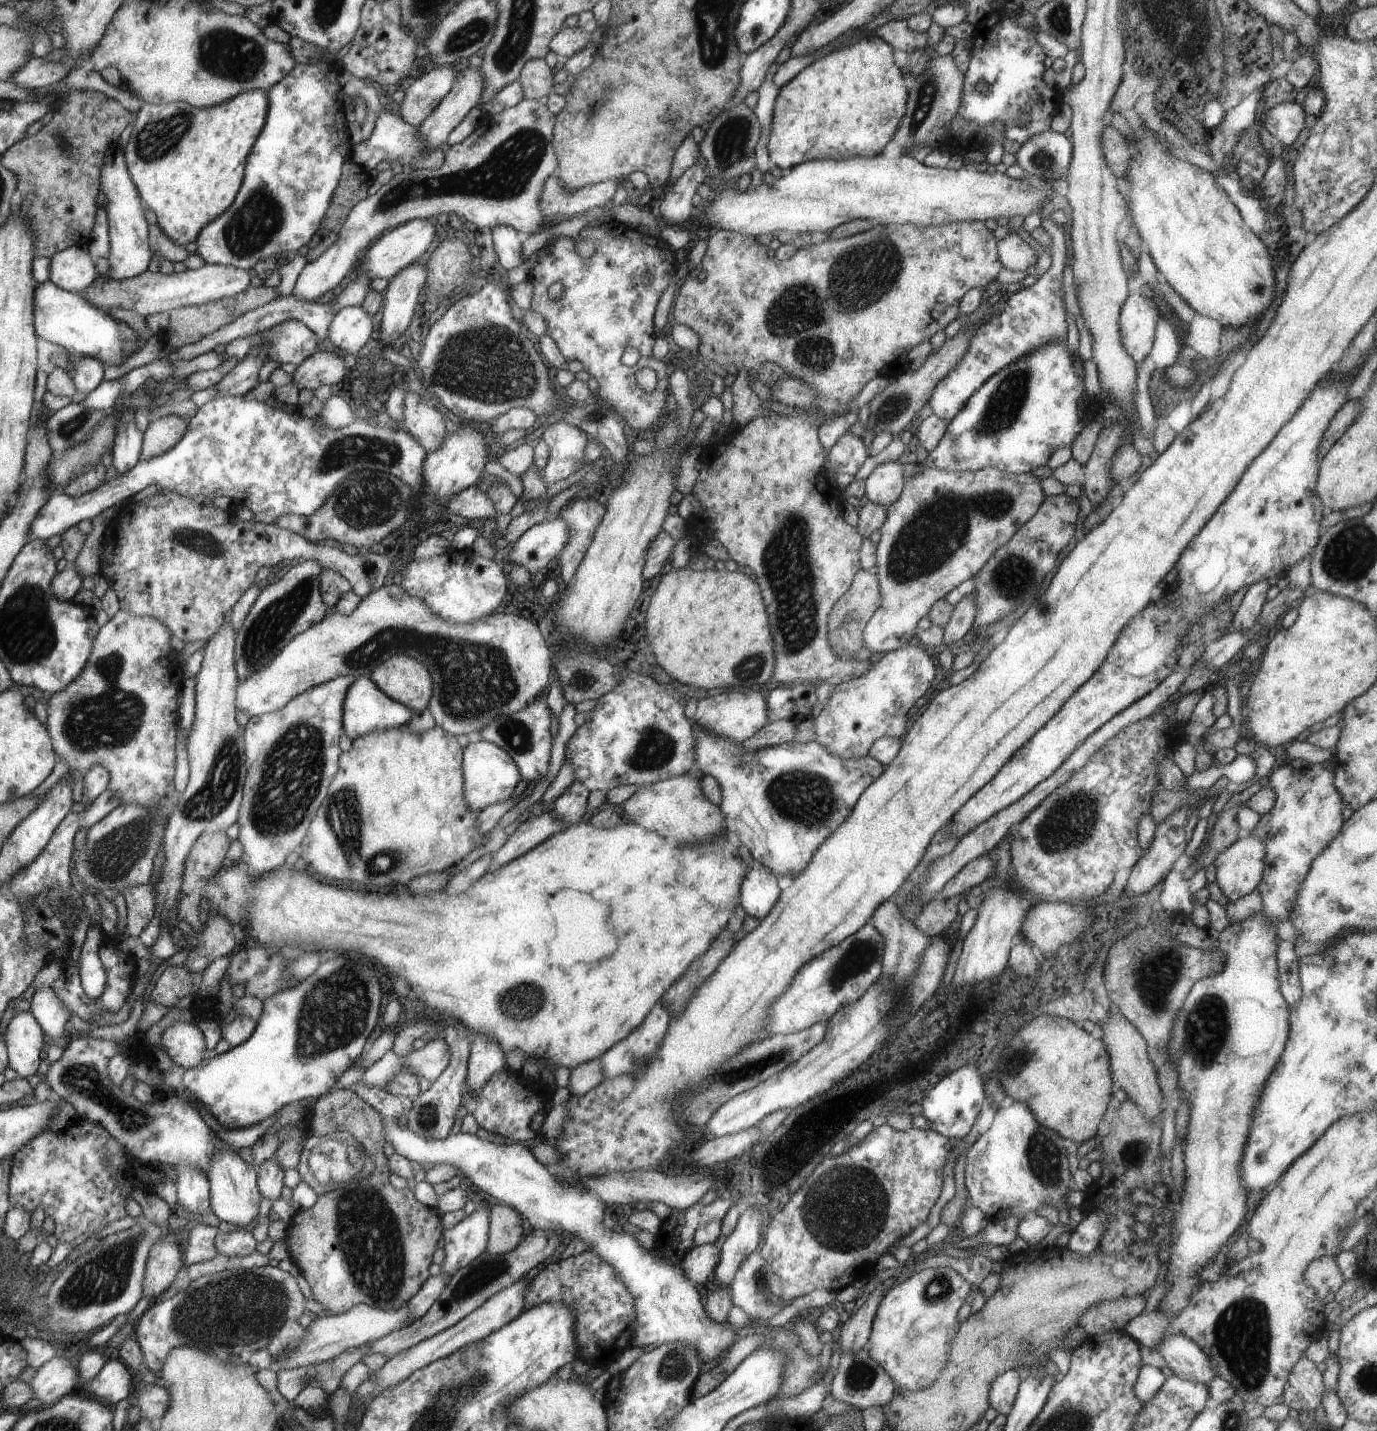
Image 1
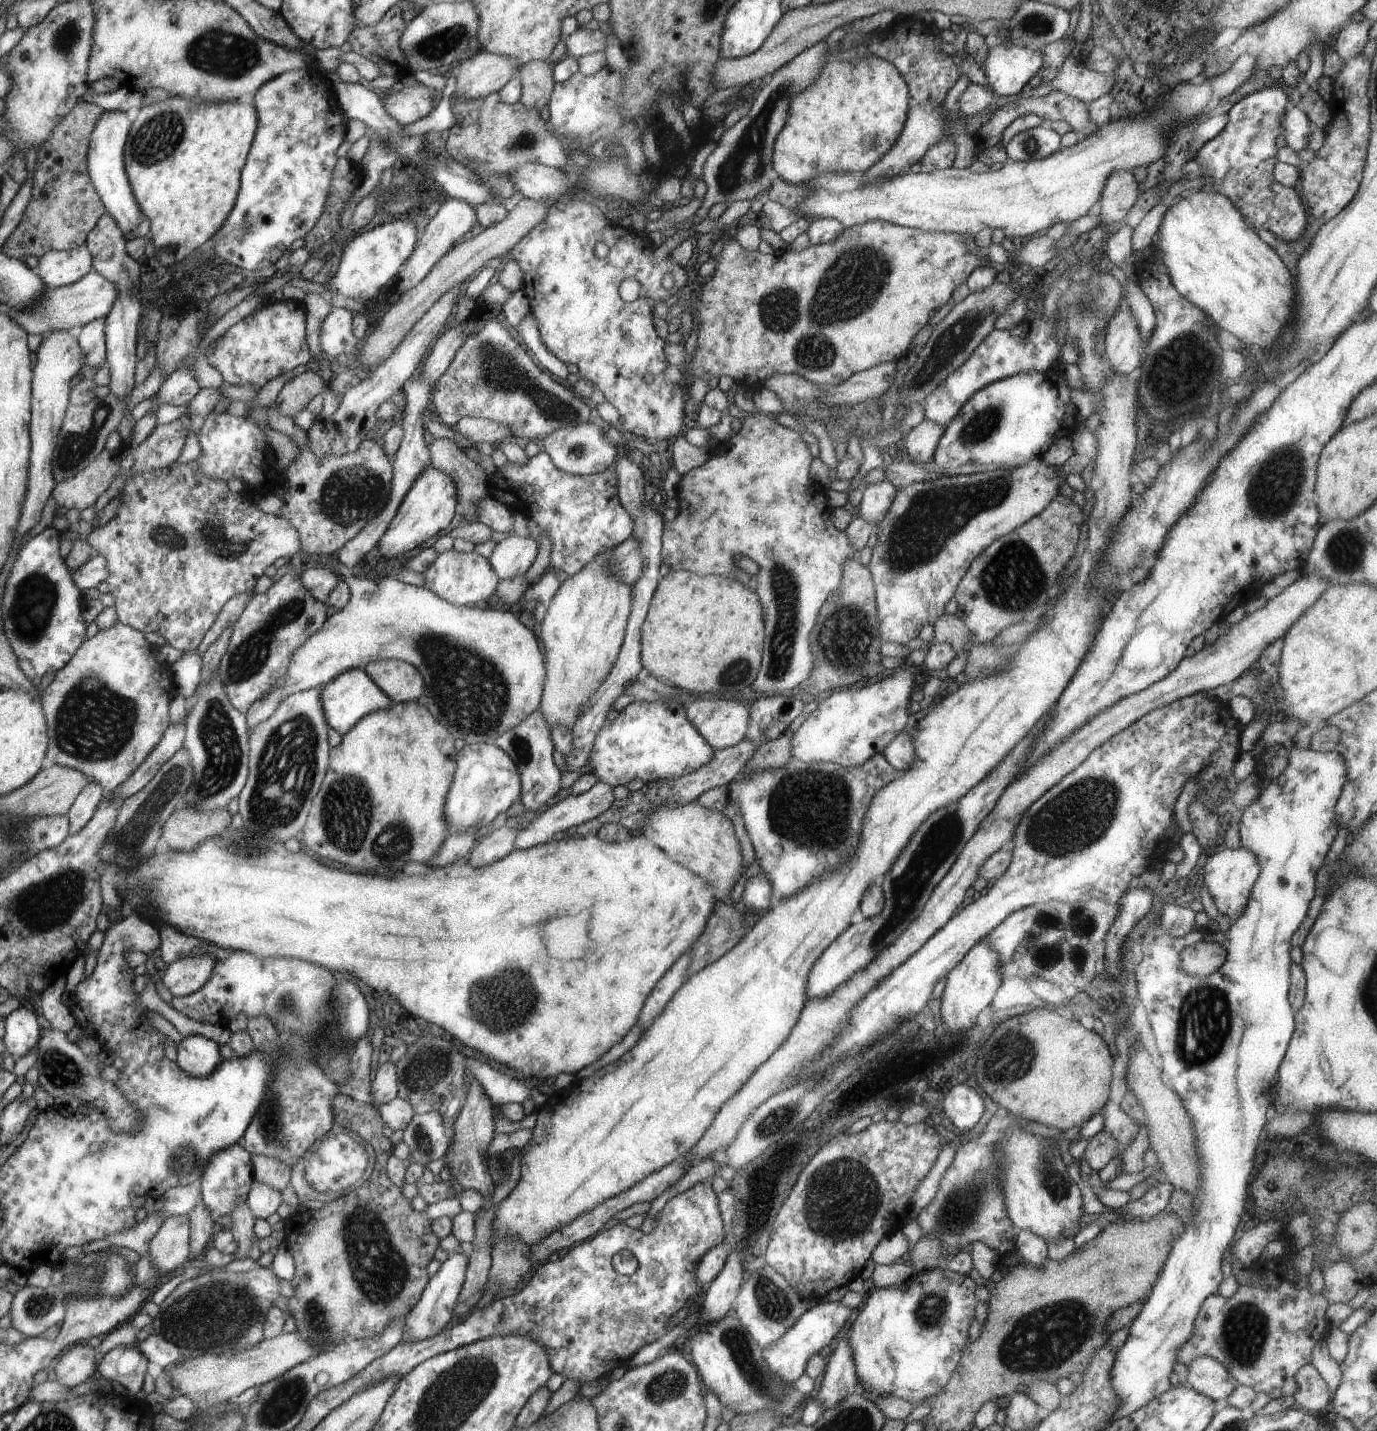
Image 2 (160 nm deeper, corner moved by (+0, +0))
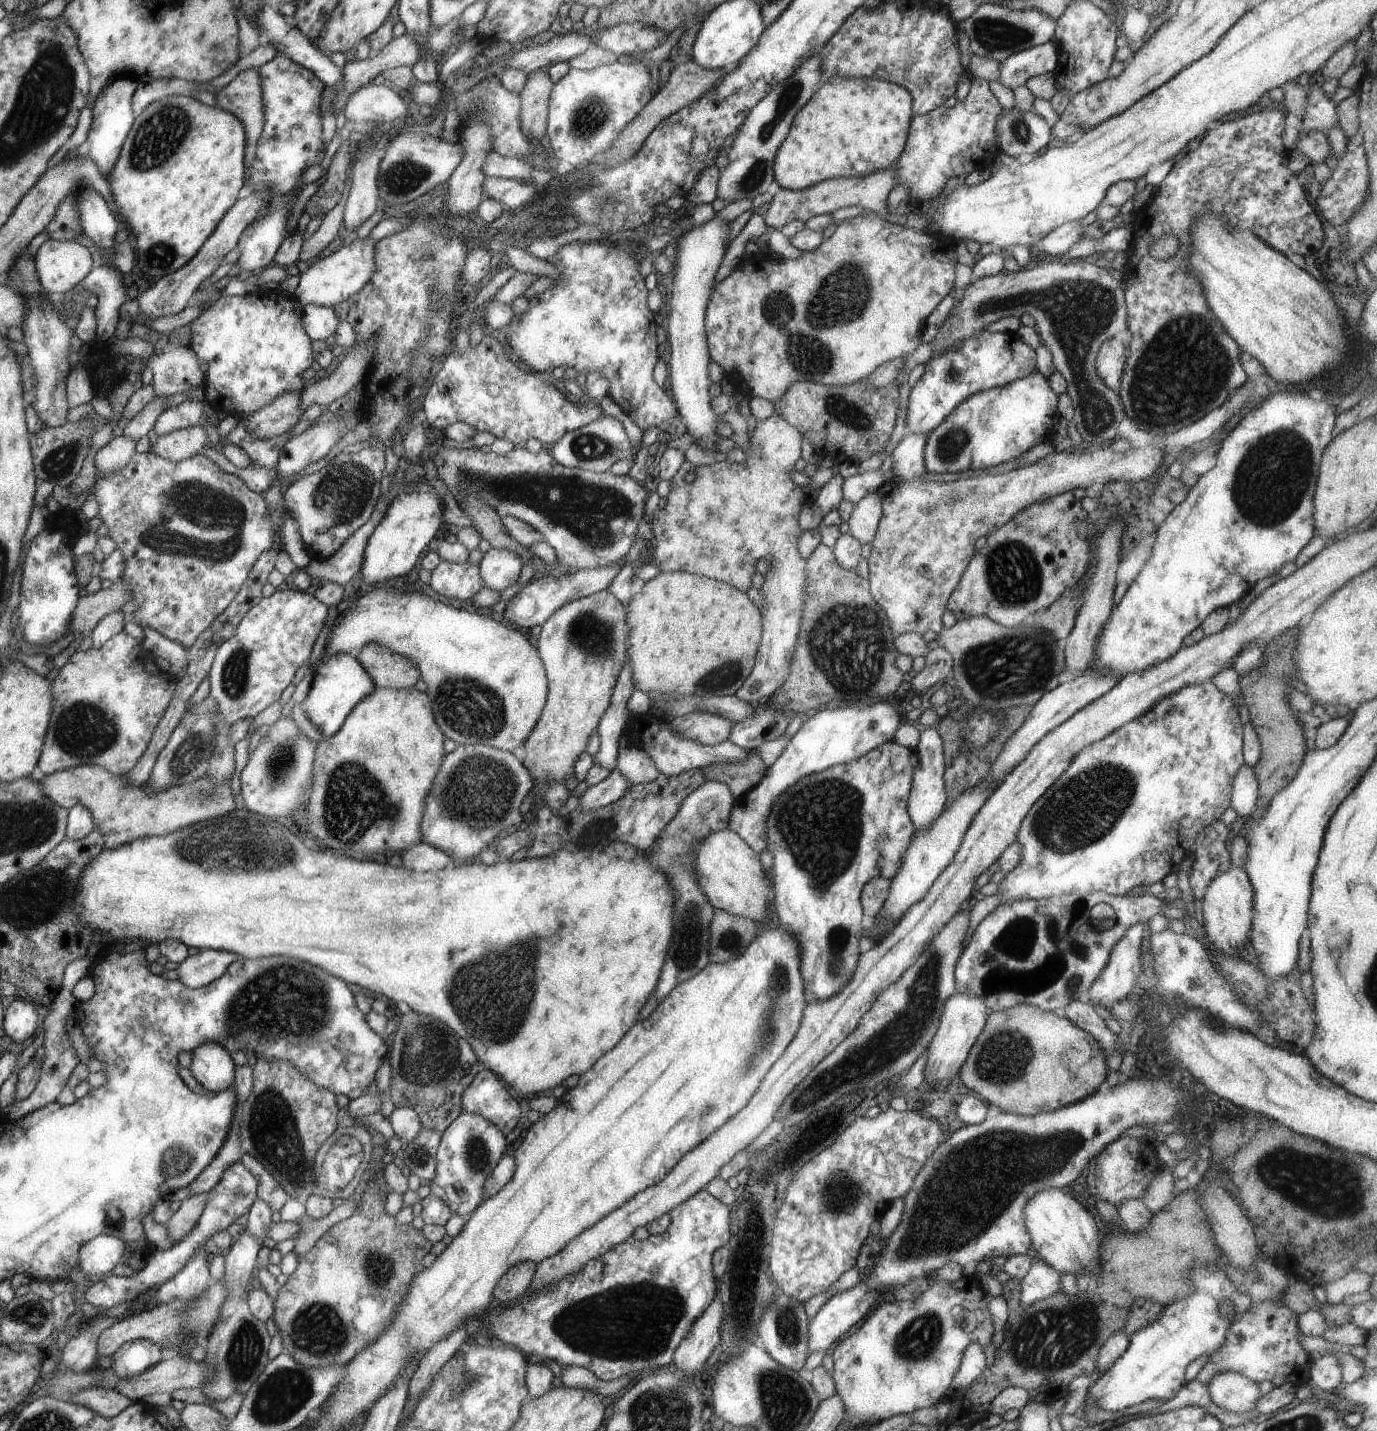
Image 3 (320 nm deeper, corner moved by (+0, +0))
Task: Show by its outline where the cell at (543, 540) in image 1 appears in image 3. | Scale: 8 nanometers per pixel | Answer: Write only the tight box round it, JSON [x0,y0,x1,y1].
[479,546,524,593]

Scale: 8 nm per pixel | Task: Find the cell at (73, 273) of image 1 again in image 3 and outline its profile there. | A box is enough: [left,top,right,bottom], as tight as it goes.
[34,240,94,296]

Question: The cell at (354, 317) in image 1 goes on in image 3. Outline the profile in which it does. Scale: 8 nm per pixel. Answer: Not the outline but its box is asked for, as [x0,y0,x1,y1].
[303,305,344,341]

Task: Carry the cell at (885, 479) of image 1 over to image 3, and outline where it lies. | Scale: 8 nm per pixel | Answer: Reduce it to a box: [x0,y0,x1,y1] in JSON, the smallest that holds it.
[848,492,883,544]

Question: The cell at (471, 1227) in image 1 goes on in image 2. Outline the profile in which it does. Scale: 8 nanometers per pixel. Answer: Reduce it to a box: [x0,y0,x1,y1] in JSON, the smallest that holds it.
[404,1245,468,1342]

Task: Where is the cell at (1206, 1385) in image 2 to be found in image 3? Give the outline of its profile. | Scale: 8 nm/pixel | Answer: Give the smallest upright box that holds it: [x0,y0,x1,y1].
[1206,1372,1263,1412]

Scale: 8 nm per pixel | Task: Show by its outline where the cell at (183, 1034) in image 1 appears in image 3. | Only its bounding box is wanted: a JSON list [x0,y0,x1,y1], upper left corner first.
[190,1042,234,1092]

